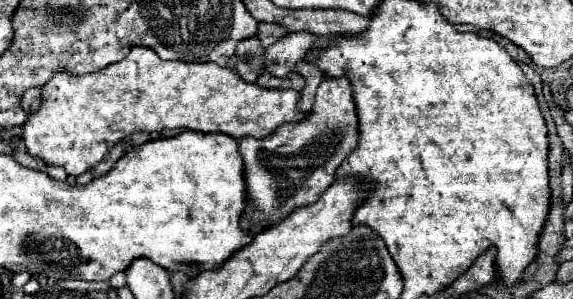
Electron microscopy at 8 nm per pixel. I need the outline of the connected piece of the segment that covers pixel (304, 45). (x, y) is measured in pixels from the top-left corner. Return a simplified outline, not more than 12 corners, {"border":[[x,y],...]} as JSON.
{"border":[[286,33],[264,53],[264,71],[284,77],[314,45],[312,33]]}

